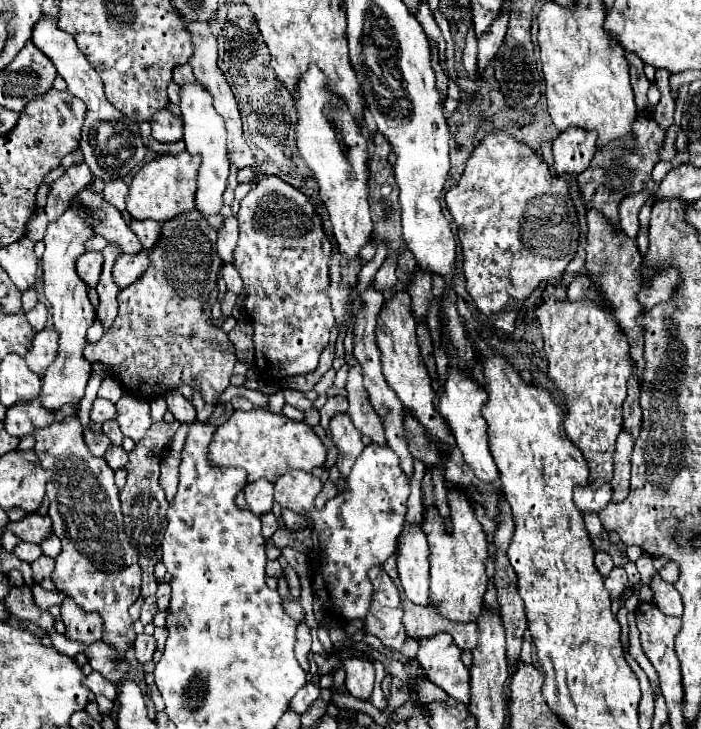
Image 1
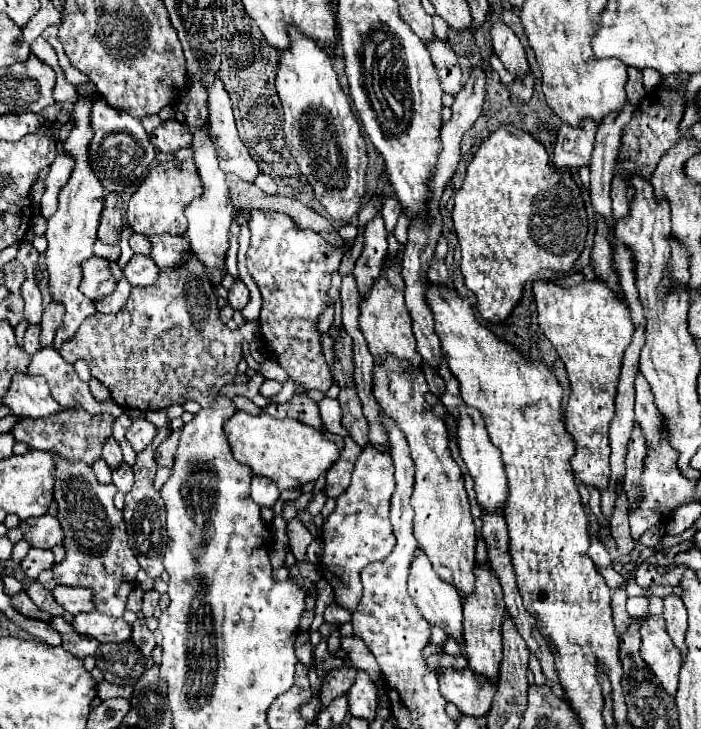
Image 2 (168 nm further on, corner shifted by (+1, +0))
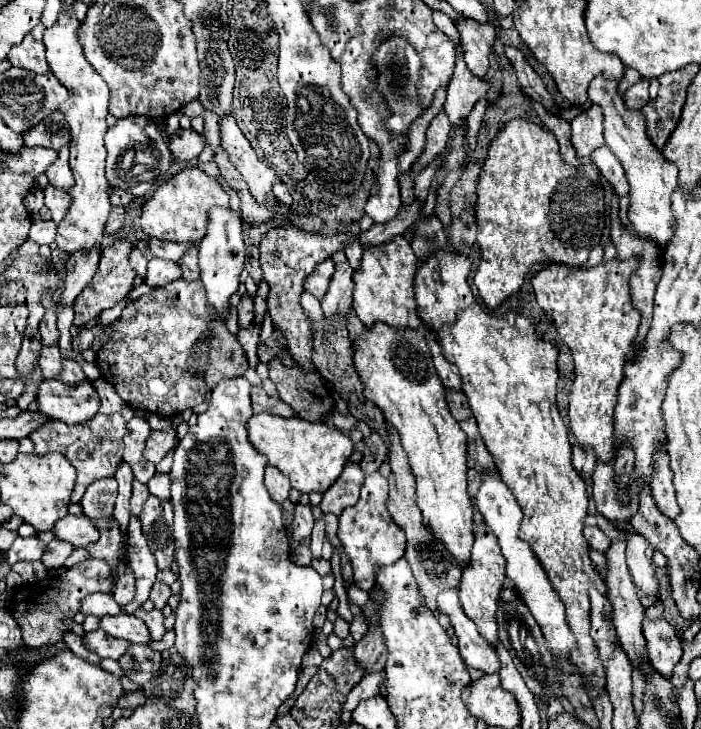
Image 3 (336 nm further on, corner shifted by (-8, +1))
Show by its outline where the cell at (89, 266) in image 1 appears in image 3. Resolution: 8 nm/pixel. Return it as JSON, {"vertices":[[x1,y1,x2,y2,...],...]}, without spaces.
{"vertices":[[117,242,117,244,107,246,107,248,101,250,101,260,99,260,97,274,93,276,93,280,89,282,85,292,81,292,81,296,77,296,77,300,73,304,73,308,75,308,73,324,81,326,81,324,91,322,101,310,113,308,119,300,123,300,129,294,129,290,133,288,133,280,135,280,135,270,129,266,131,248,133,246,129,242]]}

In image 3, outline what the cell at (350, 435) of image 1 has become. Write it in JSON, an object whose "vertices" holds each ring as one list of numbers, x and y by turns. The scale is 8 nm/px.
{"vertices":[[347,462,341,476,335,480,335,484,323,494,321,510,341,514,345,506,353,506,359,500,359,488,365,480,365,470,357,462]]}

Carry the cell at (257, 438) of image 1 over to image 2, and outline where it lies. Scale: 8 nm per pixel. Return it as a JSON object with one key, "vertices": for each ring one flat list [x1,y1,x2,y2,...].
{"vertices":[[236,411,234,417,226,421,224,429,228,433,234,459,252,467,254,475,264,475,272,479,280,491,294,489,304,483,316,483,318,477,326,473,340,455,338,447,328,441,322,431,302,425,300,421,274,419,266,413,248,415]]}

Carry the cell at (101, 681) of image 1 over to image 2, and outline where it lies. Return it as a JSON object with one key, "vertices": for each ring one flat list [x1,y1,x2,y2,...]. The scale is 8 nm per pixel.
{"vertices":[[108,681,98,683,98,697,102,701,112,699,112,697,124,697,124,699,128,699,130,695,132,695,132,687,128,687,128,685,114,685,114,683,108,683]]}

